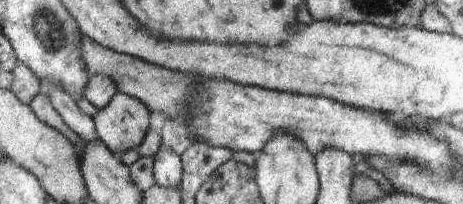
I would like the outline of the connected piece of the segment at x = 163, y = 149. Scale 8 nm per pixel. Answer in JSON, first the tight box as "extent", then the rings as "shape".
{"extent":[153,145,183,187],"shape":[[[162,145],[153,158],[154,180],[161,187],[178,187],[183,173],[180,155],[170,146]]]}

